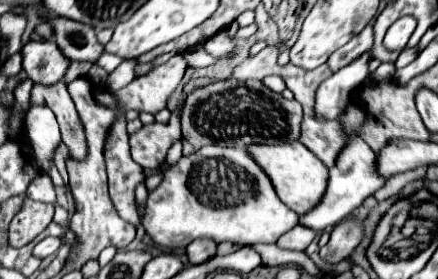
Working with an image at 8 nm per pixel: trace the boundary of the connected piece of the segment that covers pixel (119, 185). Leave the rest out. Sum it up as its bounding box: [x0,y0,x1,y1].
[105,114,145,226]

